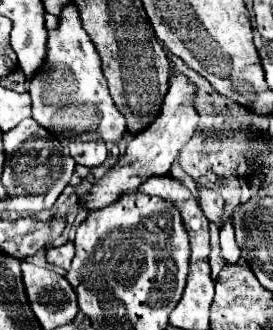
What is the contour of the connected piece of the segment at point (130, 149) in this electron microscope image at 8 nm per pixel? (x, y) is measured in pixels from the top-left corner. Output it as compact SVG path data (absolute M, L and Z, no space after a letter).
M181 74L171 76L169 92L165 96L165 102L163 102L155 122L129 142L125 156L121 156L107 170L107 174L95 184L95 188L91 188L81 198L85 202L87 212L107 208L107 204L113 204L115 200L119 200L119 196L123 196L127 192L137 192L139 184L143 184L143 180L147 180L149 176L167 176L169 174L169 168L175 162L175 158L179 156L181 148L191 140L191 136L197 130L199 114L195 112L193 98L195 98L195 86L185 76L181 76Z

